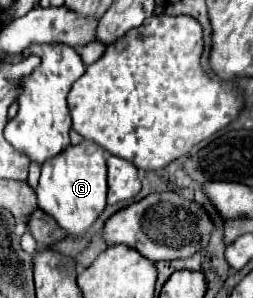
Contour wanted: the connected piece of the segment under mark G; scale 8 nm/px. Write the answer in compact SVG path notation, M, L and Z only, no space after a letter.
M84 140L78 146L68 146L64 154L58 154L58 158L50 158L48 162L44 162L36 196L38 208L50 214L68 238L82 238L106 206L104 150L100 150L100 146L96 146L94 142Z

